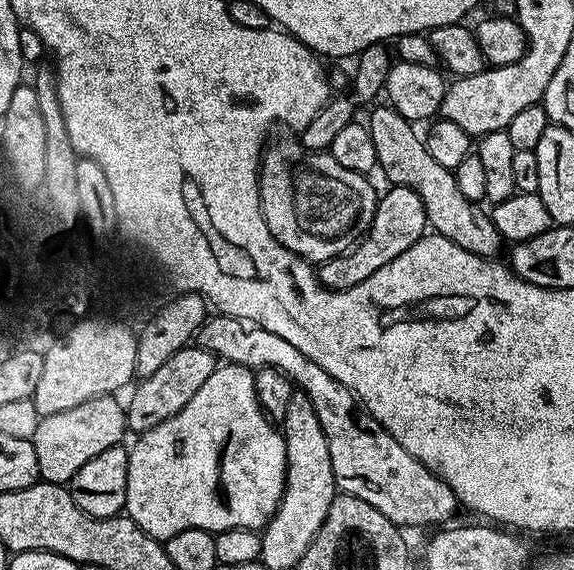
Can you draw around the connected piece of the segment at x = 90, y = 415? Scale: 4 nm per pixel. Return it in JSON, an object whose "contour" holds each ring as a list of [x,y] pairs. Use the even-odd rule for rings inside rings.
{"contour":[[[112,395],[96,396],[71,410],[43,416],[33,435],[35,458],[39,458],[39,477],[44,483],[68,485],[79,466],[91,462],[95,454],[118,447],[127,436],[127,408]]]}

